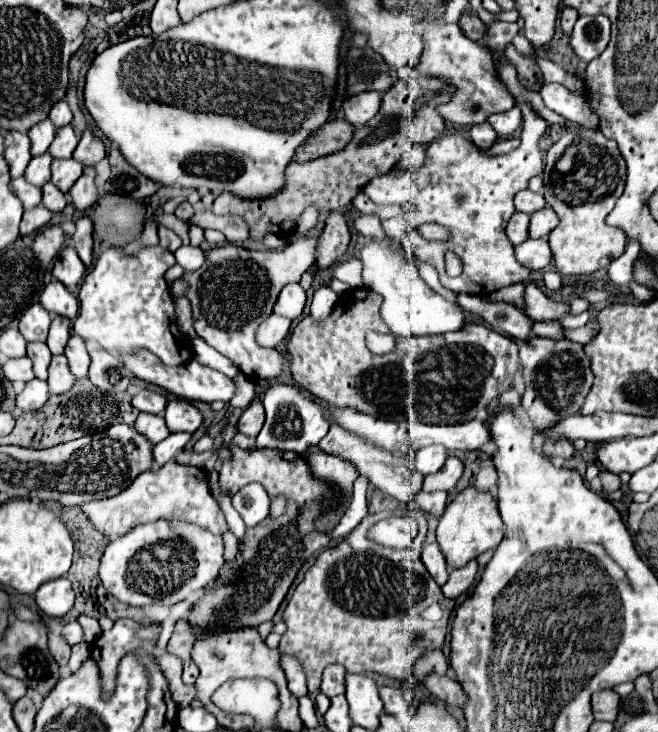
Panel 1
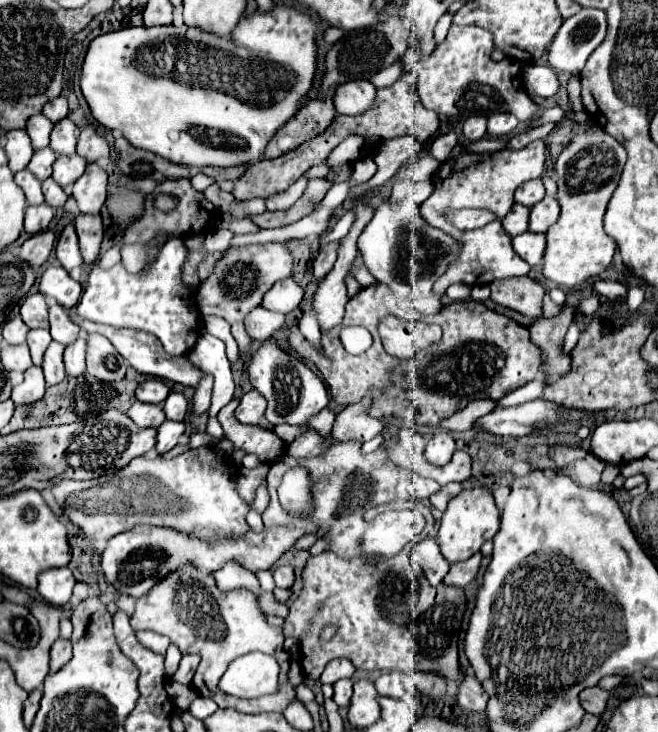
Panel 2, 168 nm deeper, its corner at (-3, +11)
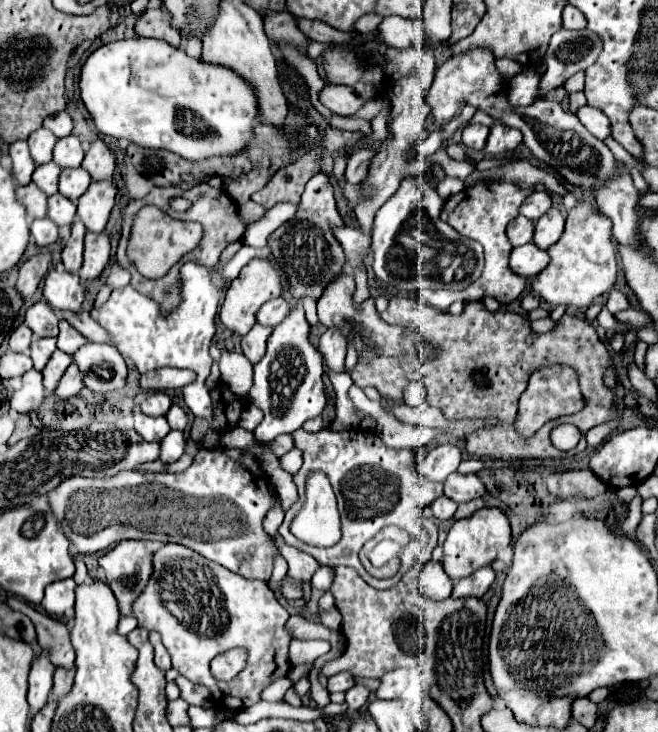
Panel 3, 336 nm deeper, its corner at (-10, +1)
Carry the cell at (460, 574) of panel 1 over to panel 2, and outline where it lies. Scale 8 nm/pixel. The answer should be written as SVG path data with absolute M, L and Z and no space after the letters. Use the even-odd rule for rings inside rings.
M475 553L471 559L467 559L463 563L453 563L449 573L445 575L443 583L445 585L455 585L455 587L465 587L475 579L475 575L479 571L479 565L481 565L481 553Z

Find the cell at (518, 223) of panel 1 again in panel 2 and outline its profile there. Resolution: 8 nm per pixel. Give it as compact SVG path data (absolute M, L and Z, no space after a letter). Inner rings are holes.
M515 203L511 211L503 217L503 227L511 237L525 233L527 225L529 225L529 207L523 207L519 203Z

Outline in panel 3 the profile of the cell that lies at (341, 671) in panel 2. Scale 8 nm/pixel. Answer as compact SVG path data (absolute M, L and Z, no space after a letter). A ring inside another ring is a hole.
M342 671L338 675L332 675L328 677L328 685L326 689L330 693L336 693L336 691L348 691L350 687L354 687L354 675L350 671Z

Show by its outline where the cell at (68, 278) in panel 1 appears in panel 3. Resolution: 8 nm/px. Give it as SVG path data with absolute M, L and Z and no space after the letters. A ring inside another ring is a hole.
M76 221L72 225L72 235L62 251L62 263L66 267L66 271L70 273L78 273L80 267L82 267L82 251L84 251L84 233L86 233L86 227L82 221Z

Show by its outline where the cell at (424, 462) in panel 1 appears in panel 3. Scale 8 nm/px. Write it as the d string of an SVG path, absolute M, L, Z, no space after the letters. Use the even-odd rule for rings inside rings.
M440 443L428 451L420 463L420 473L430 481L444 481L458 469L462 461L462 449L456 443Z

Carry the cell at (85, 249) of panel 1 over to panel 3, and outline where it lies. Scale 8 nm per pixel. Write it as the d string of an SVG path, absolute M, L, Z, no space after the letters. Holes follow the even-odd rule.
M86 233L84 239L84 265L80 269L80 277L96 279L110 259L110 241L106 233Z

